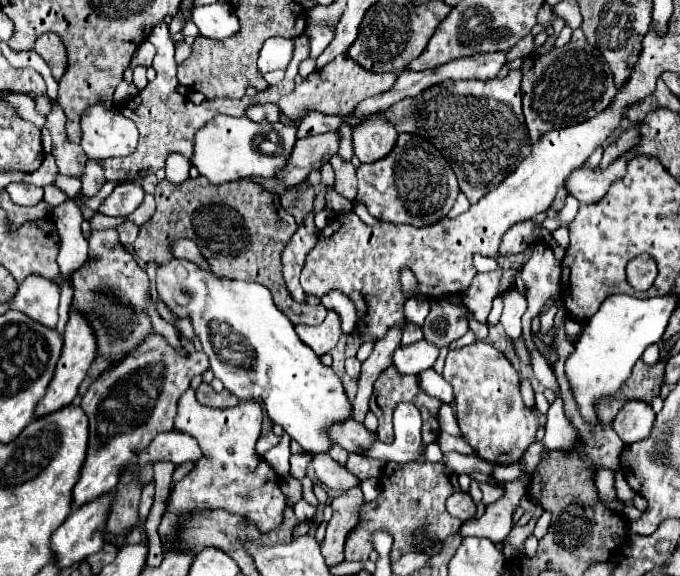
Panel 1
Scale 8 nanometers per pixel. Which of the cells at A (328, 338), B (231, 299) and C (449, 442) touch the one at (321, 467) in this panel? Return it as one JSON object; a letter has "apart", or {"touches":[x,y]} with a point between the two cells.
{"A":"apart","B":{"touches":[319,453]},"C":"apart"}

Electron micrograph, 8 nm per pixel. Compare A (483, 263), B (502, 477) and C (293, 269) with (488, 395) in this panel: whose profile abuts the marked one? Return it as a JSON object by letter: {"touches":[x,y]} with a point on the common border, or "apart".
{"A":"apart","B":{"touches":[507,463]},"C":"apart"}

